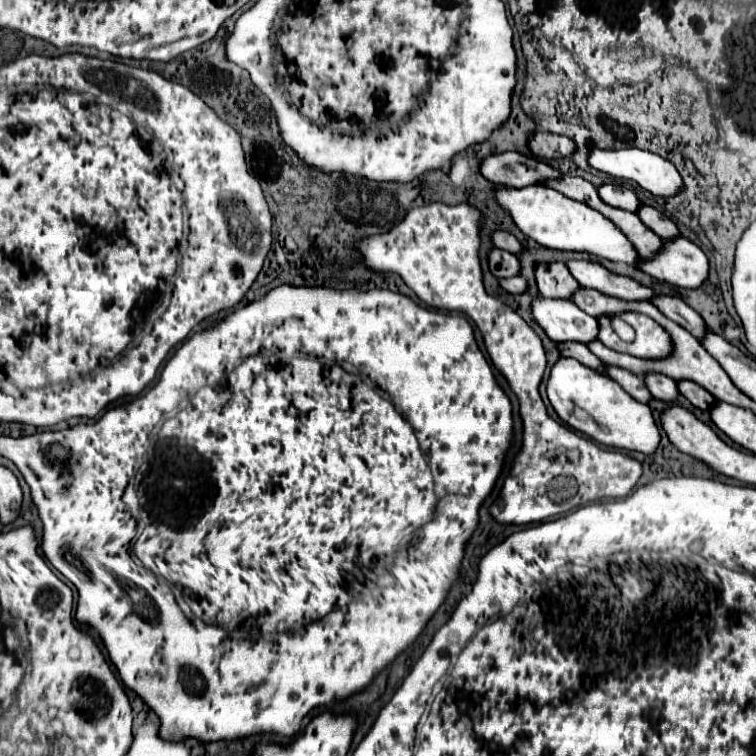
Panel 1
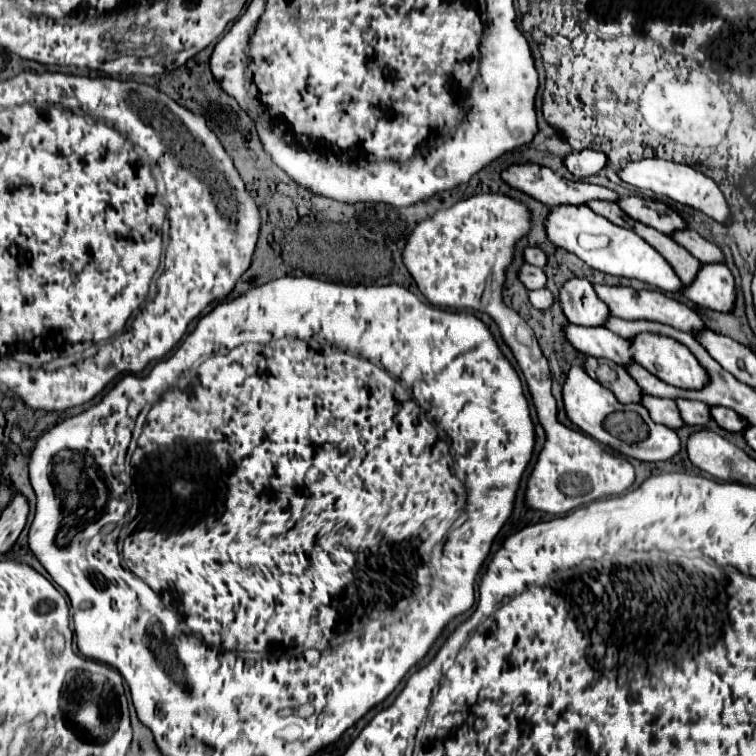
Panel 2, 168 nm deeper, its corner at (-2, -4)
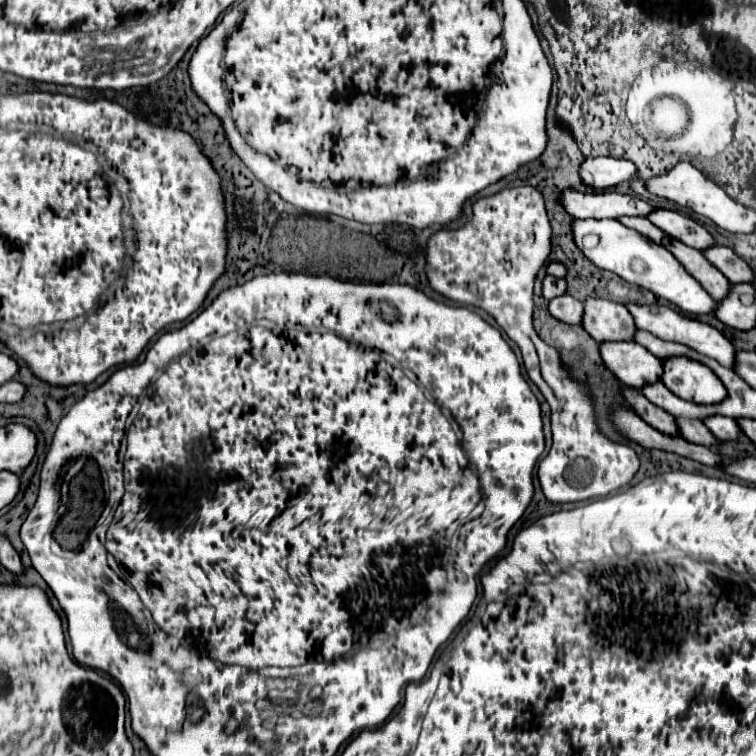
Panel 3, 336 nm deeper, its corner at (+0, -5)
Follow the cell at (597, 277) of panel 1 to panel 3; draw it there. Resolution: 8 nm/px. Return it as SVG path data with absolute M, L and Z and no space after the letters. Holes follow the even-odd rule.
M627 305L627 307L629 307L629 311L631 311L633 317L635 317L637 329L649 331L649 333L653 333L655 337L659 337L659 339L663 339L663 341L673 341L673 343L687 345L687 347L695 349L697 353L715 359L715 361L721 363L723 367L735 369L737 349L735 349L735 345L733 345L727 337L723 337L715 327L711 327L711 325L707 325L707 323L701 323L701 321L695 321L695 319L689 319L689 317L685 317L683 313L679 313L679 311L671 309L671 307L665 307L665 305Z

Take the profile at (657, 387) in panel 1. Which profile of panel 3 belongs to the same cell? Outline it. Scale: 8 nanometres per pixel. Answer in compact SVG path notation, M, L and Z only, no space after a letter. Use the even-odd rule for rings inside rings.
M709 417L703 421L721 441L735 441L741 435L741 427L737 425L735 419L729 417Z

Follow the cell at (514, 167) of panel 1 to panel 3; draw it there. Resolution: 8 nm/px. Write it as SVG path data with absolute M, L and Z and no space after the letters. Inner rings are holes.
M563 191L561 203L569 215L577 219L619 219L619 217L647 217L655 211L653 205L641 197L621 193L579 193Z

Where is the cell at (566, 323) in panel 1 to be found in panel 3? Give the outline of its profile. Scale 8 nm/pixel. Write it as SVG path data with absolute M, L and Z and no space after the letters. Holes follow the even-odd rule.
M603 343L601 355L605 365L633 389L643 389L661 379L663 361L639 343Z

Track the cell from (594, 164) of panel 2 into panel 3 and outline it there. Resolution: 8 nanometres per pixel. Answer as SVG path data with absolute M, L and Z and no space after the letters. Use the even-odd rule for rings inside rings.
M589 157L583 161L581 179L591 189L611 189L619 183L629 183L637 175L637 167L625 159Z

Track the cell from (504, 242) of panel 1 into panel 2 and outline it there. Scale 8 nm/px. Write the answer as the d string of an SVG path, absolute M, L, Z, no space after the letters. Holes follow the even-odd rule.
M527 246L527 248L523 250L523 258L525 258L525 262L529 262L529 264L533 264L533 266L539 266L539 268L543 268L545 262L547 262L545 254L543 254L539 248L531 248L531 246Z

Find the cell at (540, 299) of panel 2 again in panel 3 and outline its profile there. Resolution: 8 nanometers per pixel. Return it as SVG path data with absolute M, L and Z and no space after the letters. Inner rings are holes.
M563 295L561 299L549 301L549 311L553 311L553 315L557 315L557 319L561 319L563 323L583 325L583 303L573 299L571 295Z

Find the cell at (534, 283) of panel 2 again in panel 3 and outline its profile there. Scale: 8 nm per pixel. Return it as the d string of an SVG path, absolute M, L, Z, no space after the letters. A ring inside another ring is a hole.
M547 275L547 277L543 279L543 295L545 295L547 301L551 301L551 299L555 299L555 297L561 297L561 295L565 295L565 293L567 293L567 283L565 283L565 279L557 279L557 277L553 277L553 275Z

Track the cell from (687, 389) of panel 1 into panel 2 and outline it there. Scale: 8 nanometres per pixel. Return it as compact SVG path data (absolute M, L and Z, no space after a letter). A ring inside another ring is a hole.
M713 406L711 408L711 418L725 430L729 432L743 432L743 428L747 426L747 420L743 420L739 414L735 414L731 408L723 408L723 406Z

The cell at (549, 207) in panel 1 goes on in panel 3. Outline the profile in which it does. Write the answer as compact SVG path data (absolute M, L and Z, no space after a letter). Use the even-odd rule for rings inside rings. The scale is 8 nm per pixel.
M577 219L573 221L573 239L577 247L591 259L599 269L619 275L623 281L643 287L657 297L667 299L687 315L715 315L717 301L701 287L701 283L685 271L685 267L661 245L649 237L609 219Z

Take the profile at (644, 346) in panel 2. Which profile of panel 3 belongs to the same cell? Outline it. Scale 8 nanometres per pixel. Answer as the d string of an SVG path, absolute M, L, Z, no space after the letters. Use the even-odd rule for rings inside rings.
M685 357L667 359L661 381L685 401L715 405L727 399L727 389L721 379L709 367Z

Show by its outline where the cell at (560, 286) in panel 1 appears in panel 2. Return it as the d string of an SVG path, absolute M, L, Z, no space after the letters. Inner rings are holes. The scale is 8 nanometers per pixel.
M571 278L559 288L559 304L567 320L579 326L601 326L609 316L607 306L597 298L589 280L583 278Z

